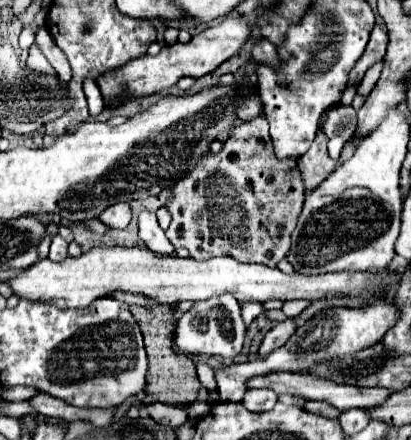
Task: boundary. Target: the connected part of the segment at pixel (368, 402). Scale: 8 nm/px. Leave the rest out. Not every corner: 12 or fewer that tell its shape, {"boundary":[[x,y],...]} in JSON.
{"boundary":[[307,373],[251,379],[339,411],[371,409],[389,399],[387,387],[357,387]]}

